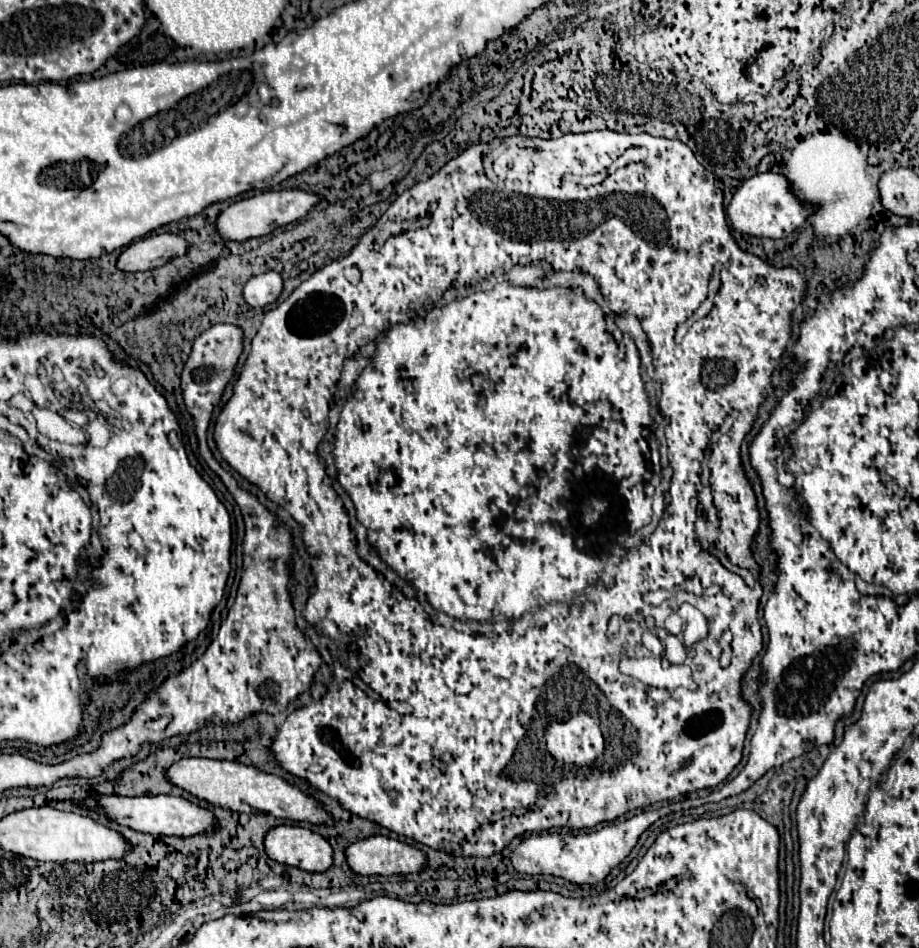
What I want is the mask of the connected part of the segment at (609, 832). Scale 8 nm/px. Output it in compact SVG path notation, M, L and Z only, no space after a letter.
M658 808L648 810L642 814L636 814L624 822L604 826L596 832L580 832L580 834L538 834L522 840L522 844L514 850L510 860L518 872L524 874L552 874L558 878L564 878L572 884L596 884L602 882L612 868L616 868L636 846L640 834L654 824L658 818L672 812L670 808Z

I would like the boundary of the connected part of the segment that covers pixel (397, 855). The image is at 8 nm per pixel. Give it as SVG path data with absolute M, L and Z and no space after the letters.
M370 836L346 848L346 862L354 874L390 876L418 872L426 864L426 856L410 844L386 836Z

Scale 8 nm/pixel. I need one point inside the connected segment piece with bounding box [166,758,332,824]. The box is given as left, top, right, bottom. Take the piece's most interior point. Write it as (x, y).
(232, 785)

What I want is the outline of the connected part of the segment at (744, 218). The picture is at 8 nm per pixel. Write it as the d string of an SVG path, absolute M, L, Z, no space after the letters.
M756 174L748 178L738 192L734 194L730 206L728 206L728 216L730 222L736 230L752 234L752 236L768 236L768 238L784 238L798 230L804 220L812 214L810 206L804 206L798 202L798 198L792 194L788 180L782 174Z

